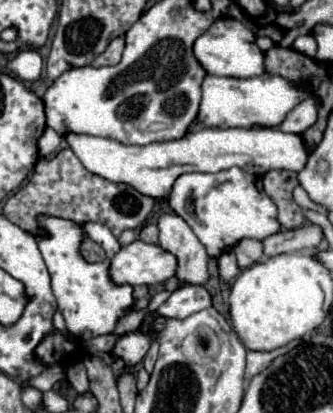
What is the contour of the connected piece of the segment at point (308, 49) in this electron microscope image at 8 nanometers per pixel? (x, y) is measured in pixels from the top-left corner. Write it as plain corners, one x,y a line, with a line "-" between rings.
300,35
294,39
292,43
292,49
294,51
300,51
302,55
308,55
308,57
314,57
316,55
316,39
312,39
312,35

